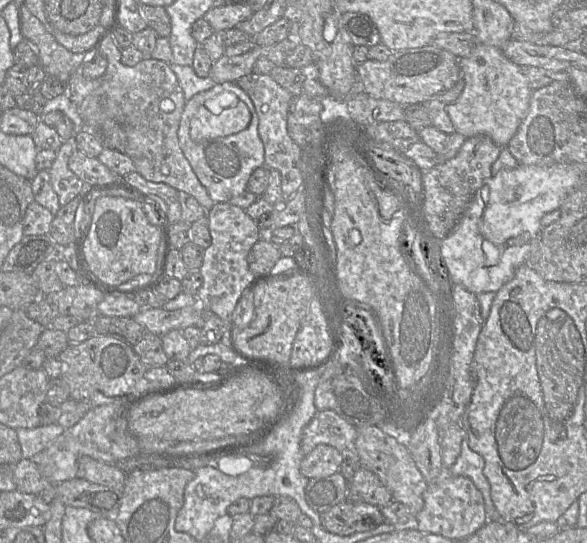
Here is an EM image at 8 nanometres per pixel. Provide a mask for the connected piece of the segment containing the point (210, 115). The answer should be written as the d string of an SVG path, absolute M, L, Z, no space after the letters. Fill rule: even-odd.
M241 101L231 113L198 110L190 124L190 137L193 141L225 137L245 130L251 121L247 105Z

